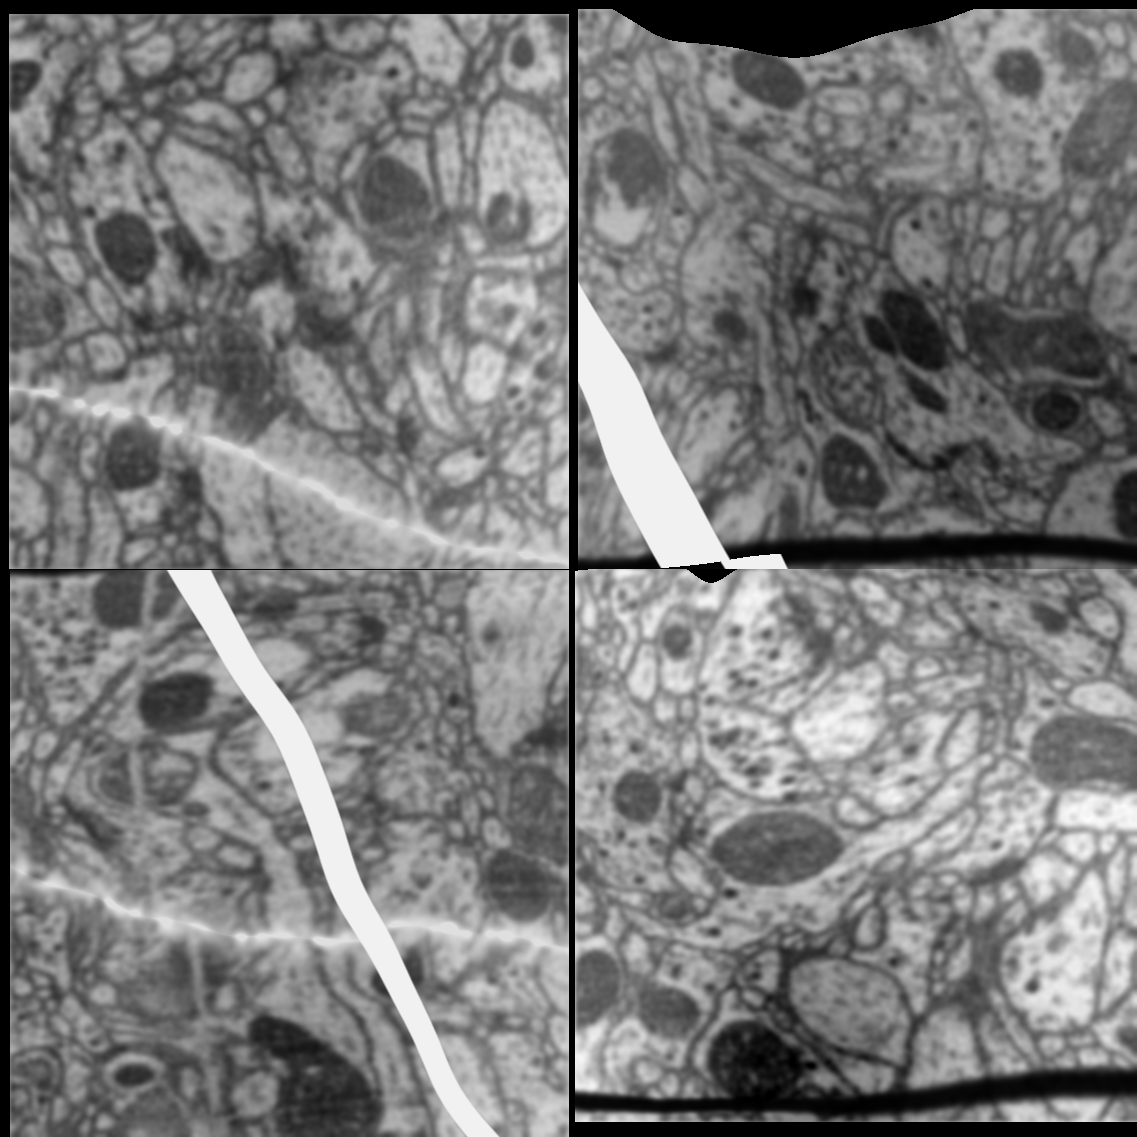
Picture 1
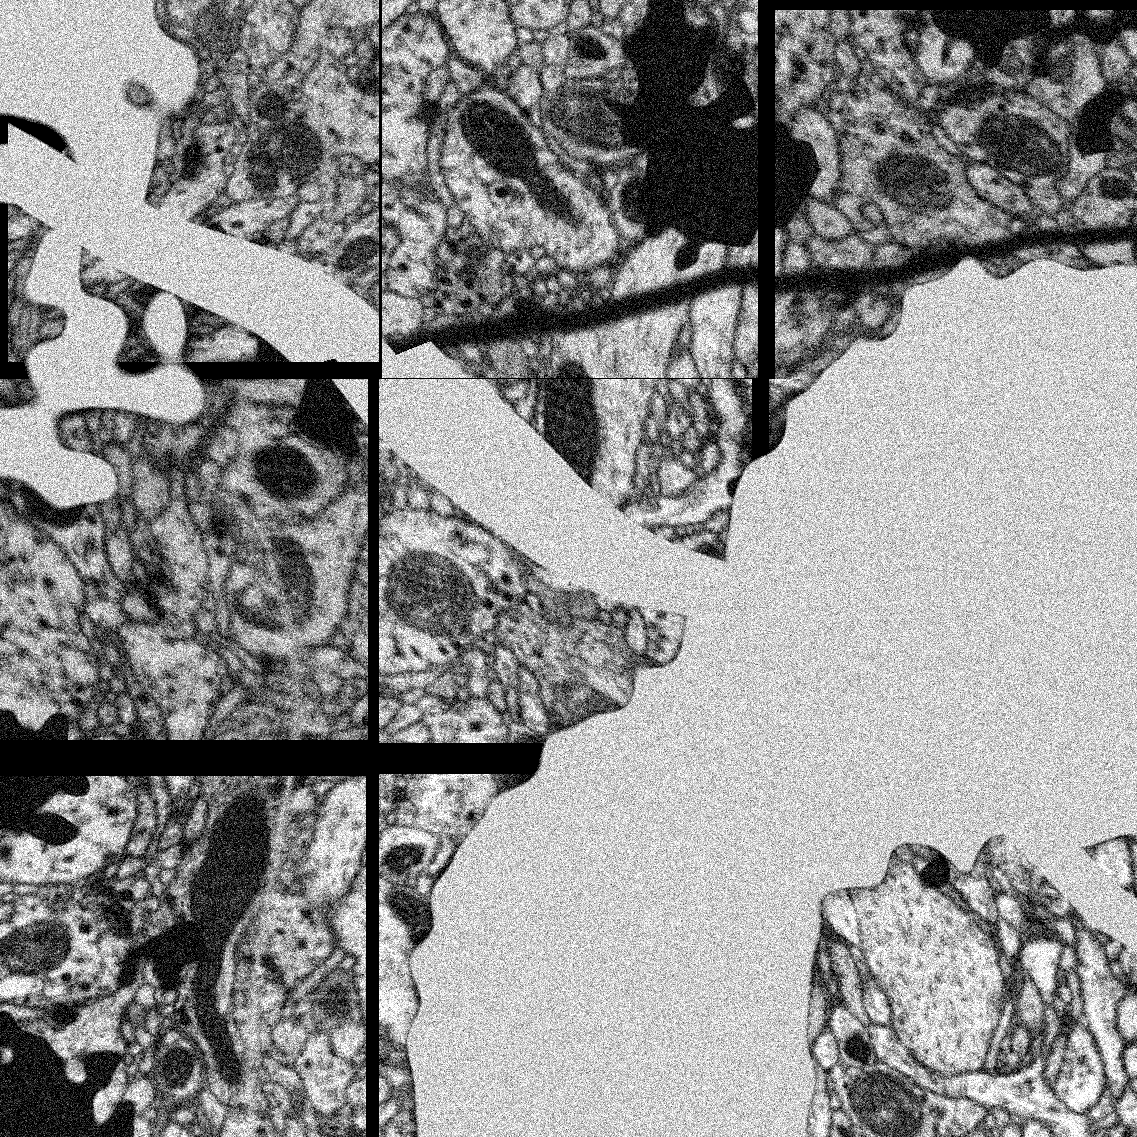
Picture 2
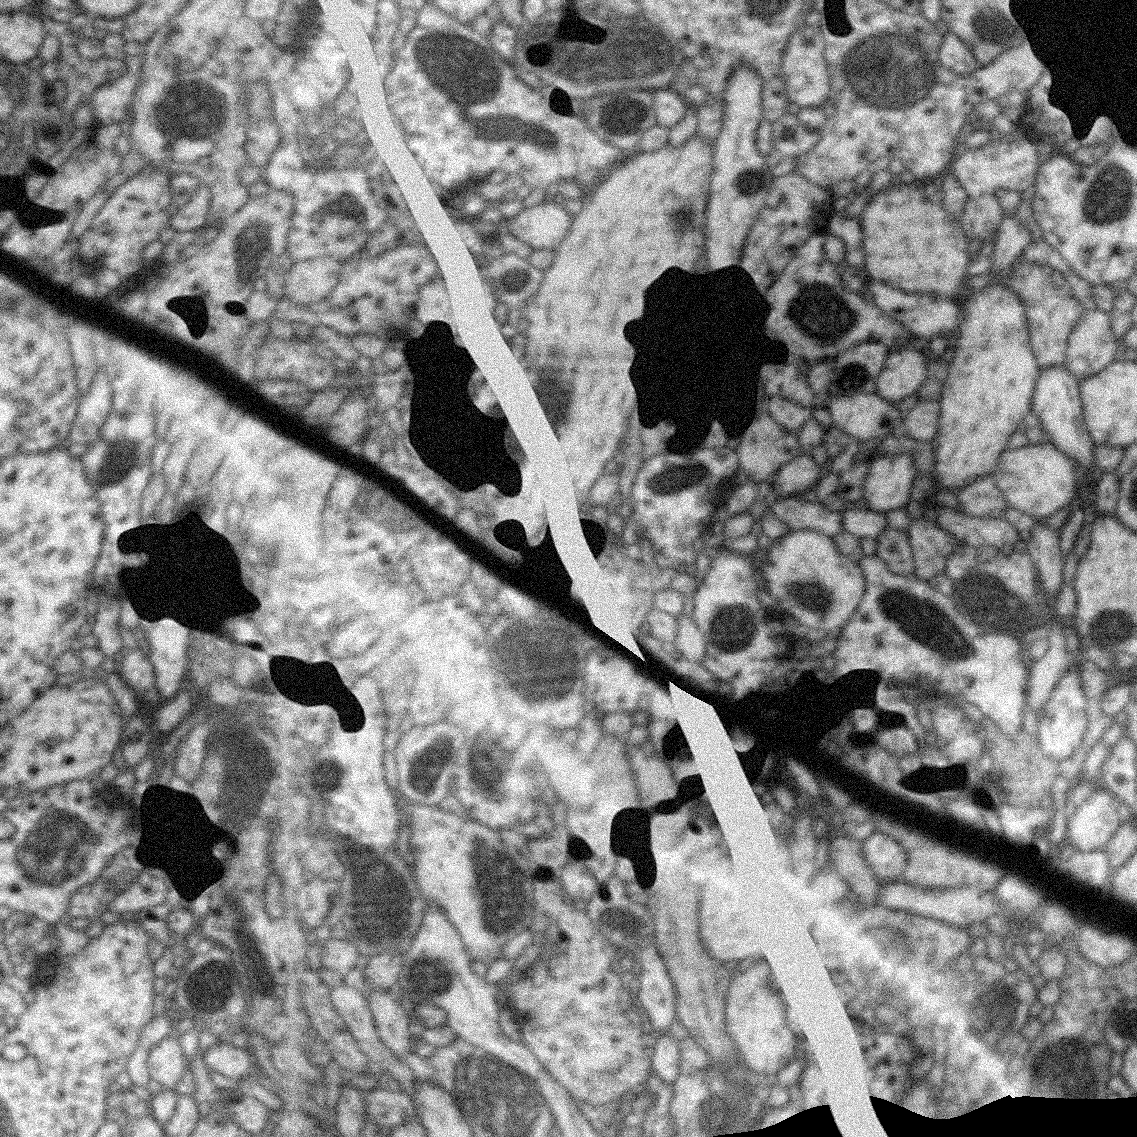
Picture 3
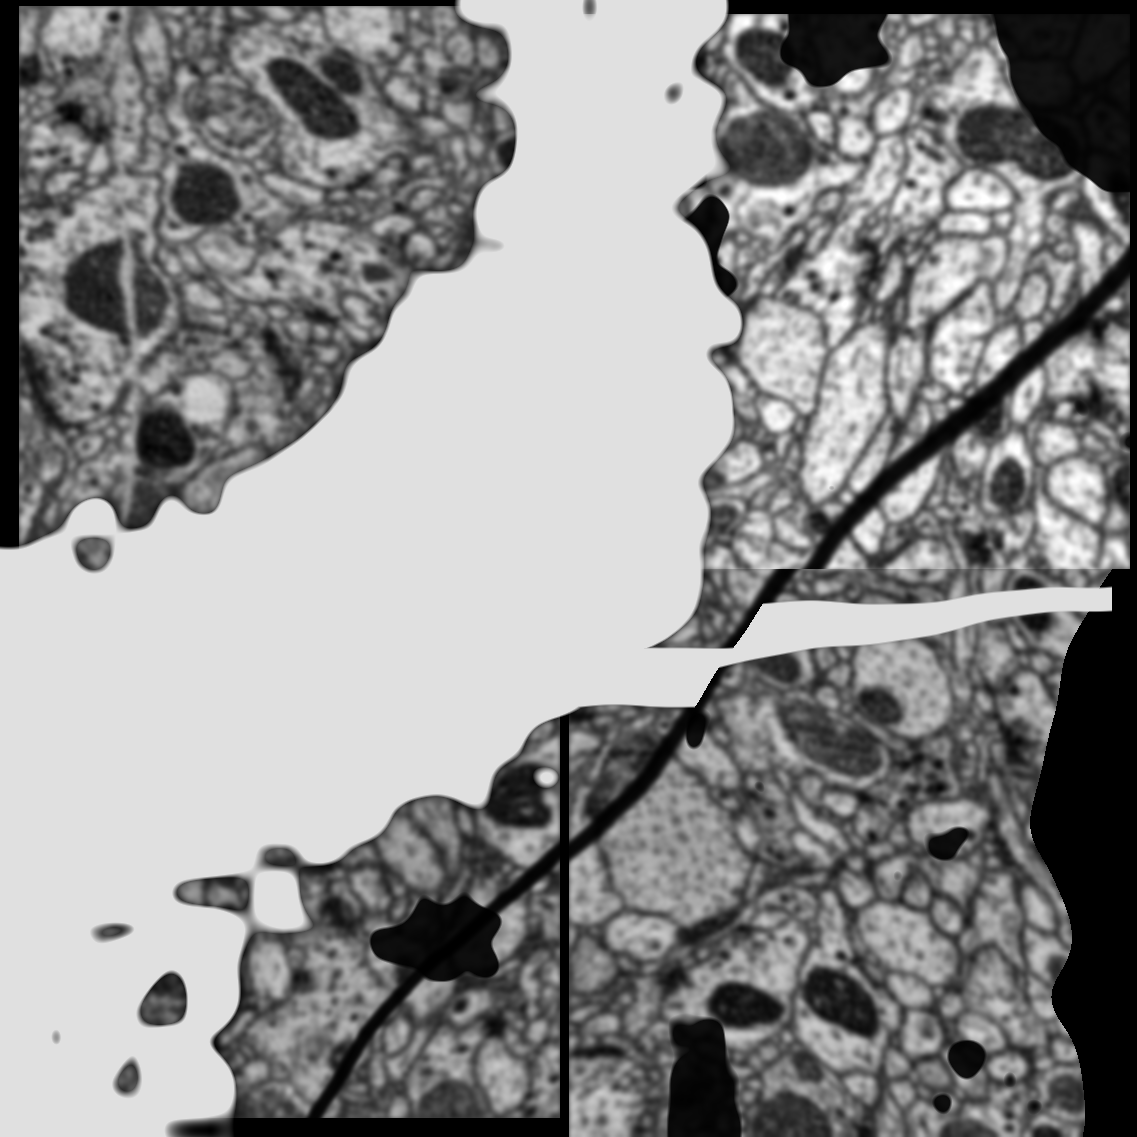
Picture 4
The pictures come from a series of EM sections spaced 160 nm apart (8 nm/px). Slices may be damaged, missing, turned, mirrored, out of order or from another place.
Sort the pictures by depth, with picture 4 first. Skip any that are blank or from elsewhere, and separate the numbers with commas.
4, 1, 3, 2

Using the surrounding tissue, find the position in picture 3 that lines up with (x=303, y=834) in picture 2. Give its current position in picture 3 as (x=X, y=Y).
(x=309, y=738)

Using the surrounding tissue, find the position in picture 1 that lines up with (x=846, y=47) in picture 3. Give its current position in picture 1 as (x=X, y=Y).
(x=718, y=838)

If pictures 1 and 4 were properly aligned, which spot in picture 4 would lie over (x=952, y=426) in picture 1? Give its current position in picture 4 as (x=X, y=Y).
(x=380, y=156)

